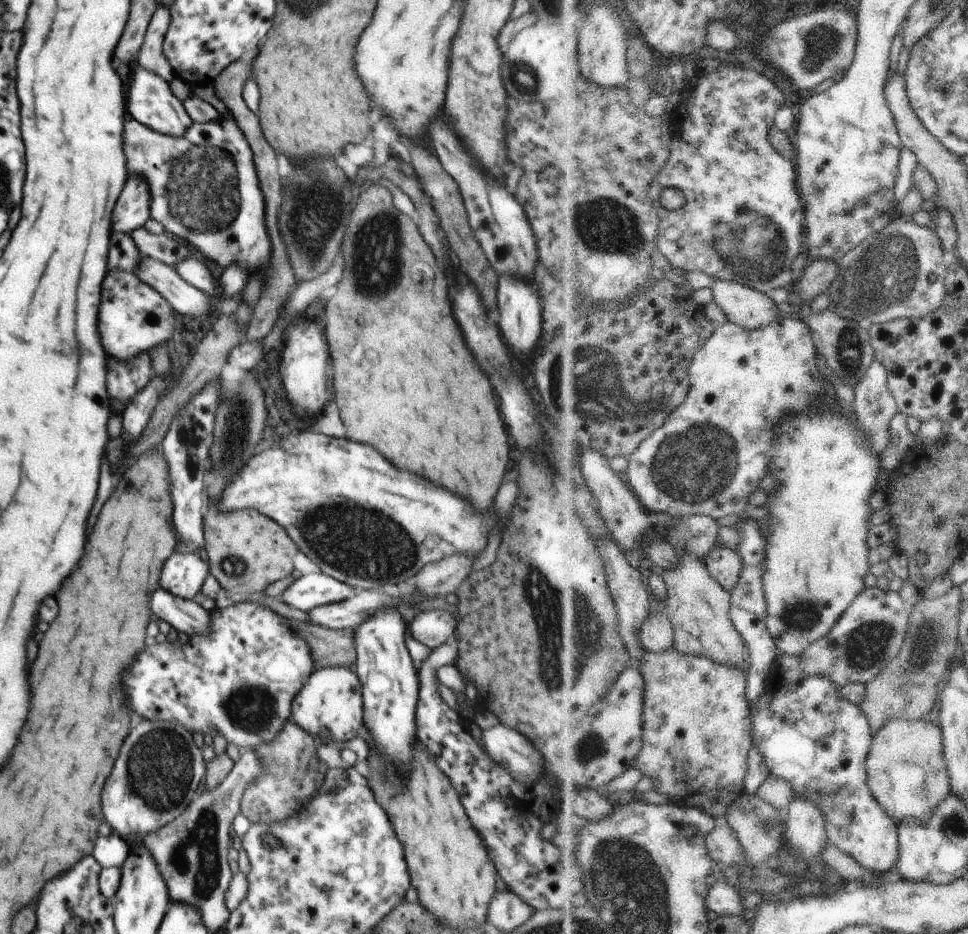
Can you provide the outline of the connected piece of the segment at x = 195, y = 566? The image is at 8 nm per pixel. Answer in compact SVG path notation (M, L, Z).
M176 552L162 568L160 586L181 599L192 599L201 591L208 573L208 563L198 554Z

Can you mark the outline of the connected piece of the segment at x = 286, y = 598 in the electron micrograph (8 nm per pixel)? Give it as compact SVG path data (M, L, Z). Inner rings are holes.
M310 574L294 580L281 594L280 600L308 612L318 605L337 603L350 598L354 588L327 574Z

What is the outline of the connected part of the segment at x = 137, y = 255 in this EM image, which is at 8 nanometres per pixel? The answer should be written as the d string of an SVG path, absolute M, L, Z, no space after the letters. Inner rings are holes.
M114 232L110 238L110 270L126 271L134 273L142 254L128 233Z

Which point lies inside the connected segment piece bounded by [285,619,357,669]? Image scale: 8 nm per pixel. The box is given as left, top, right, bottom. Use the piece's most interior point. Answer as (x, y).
(330, 648)

